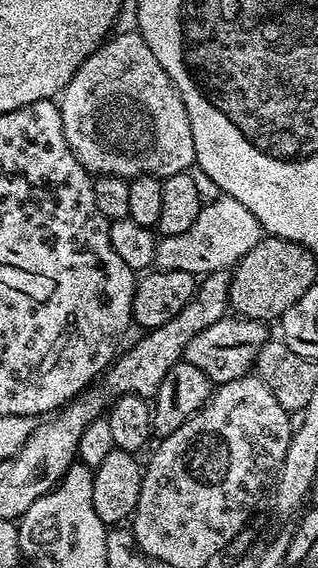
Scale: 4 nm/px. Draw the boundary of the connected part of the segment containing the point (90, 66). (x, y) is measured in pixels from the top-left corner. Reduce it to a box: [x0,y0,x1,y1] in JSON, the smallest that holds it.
[59,32,197,179]

